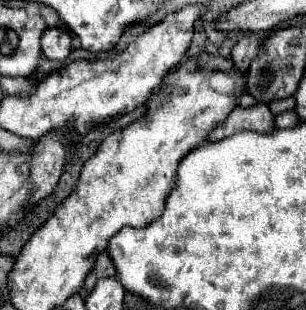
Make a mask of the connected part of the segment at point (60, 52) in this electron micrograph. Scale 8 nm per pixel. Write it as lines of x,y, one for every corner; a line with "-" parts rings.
46,29
42,35
42,53
50,61
66,61
72,49
72,39
62,29

